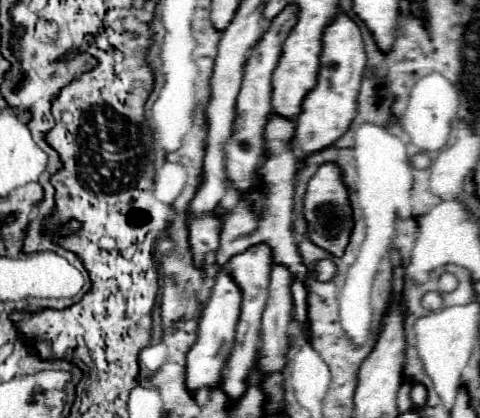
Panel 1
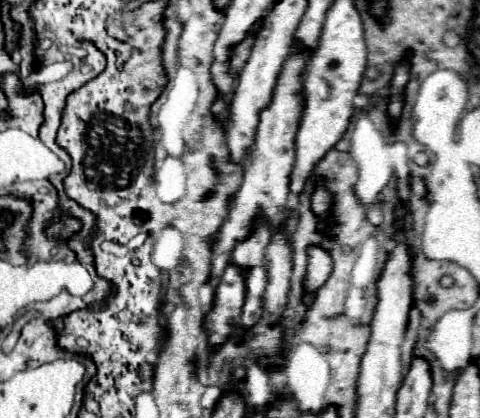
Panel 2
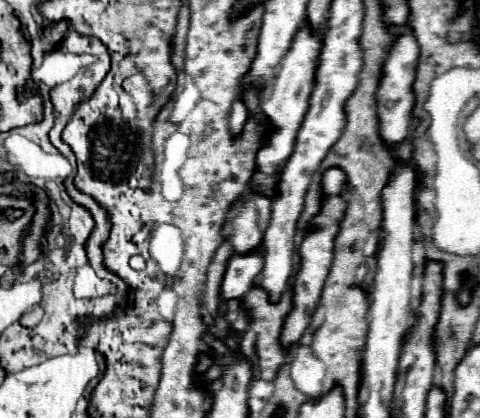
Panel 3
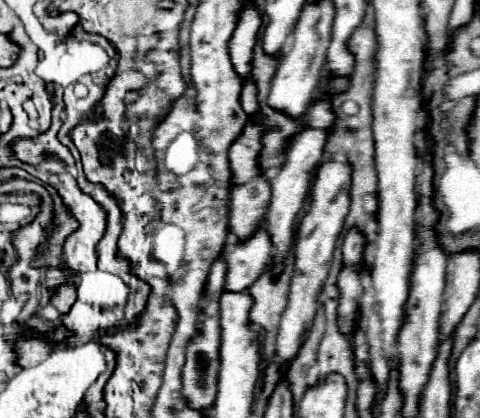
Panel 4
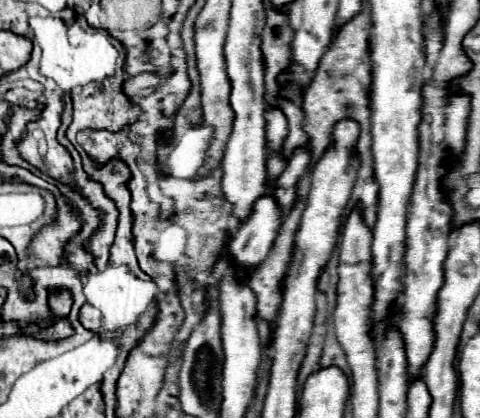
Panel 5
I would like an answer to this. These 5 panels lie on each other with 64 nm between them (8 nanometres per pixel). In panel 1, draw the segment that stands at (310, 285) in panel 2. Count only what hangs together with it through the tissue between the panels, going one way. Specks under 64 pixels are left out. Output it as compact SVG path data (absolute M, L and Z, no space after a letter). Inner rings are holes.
M318 260L316 266L314 266L314 272L316 272L316 280L326 282L326 280L334 278L334 274L336 274L336 266L334 266L332 260Z

